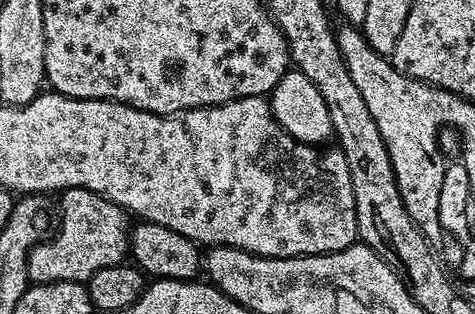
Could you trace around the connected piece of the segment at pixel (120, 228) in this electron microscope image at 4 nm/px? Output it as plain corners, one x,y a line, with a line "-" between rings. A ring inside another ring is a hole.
65,188
58,196
58,227
54,235
34,246
28,255
32,284
85,283
106,266
125,263
130,252
129,213
106,197
85,188
-
60,200
60,204
59,204

